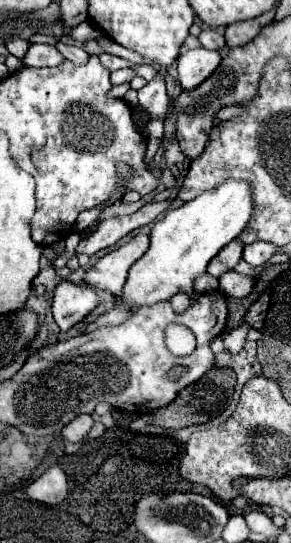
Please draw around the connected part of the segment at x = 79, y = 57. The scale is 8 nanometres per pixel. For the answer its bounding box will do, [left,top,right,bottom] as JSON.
[56,42,90,64]

